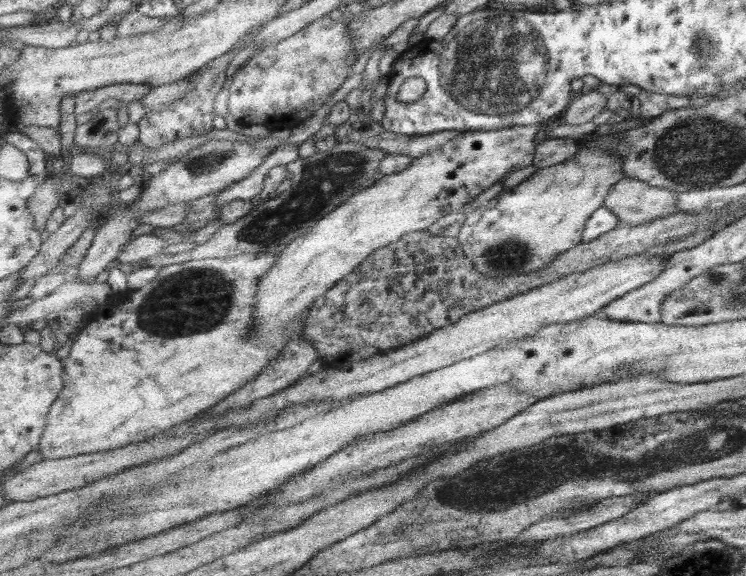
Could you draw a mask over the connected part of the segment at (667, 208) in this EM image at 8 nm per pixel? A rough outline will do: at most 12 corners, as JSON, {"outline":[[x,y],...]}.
{"outline":[[625,176],[604,206],[635,226],[673,214],[675,193]]}

